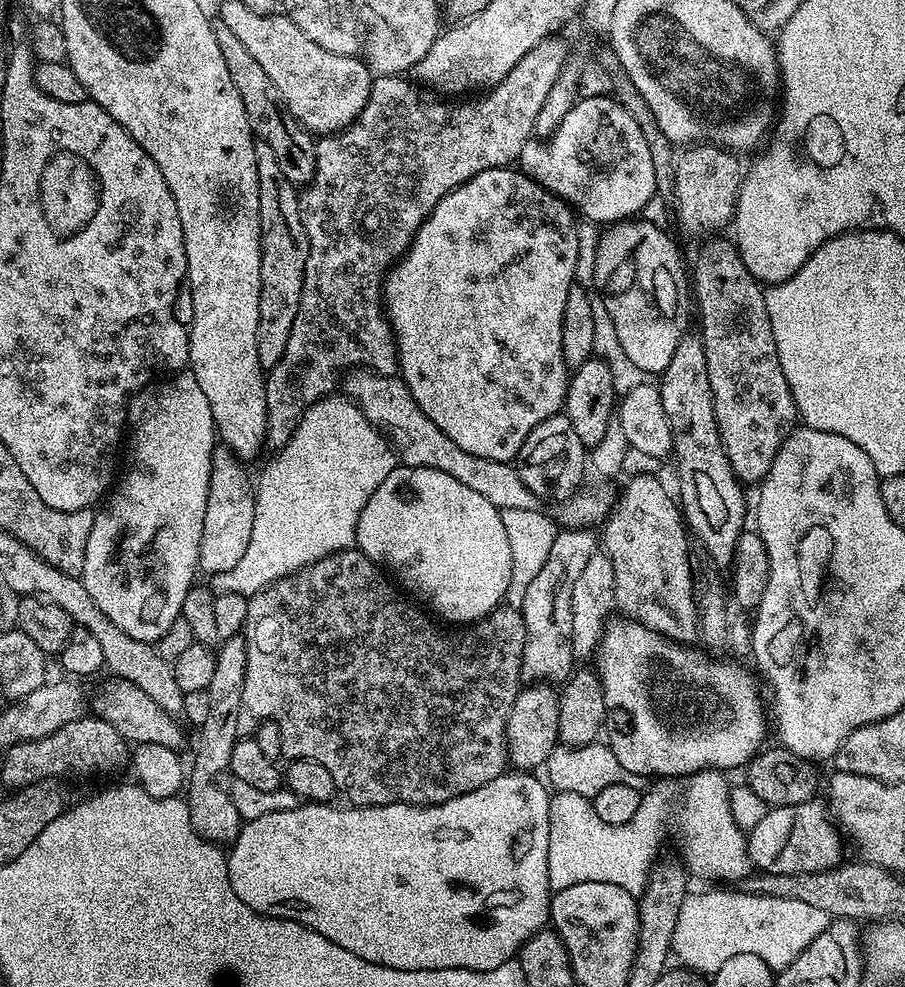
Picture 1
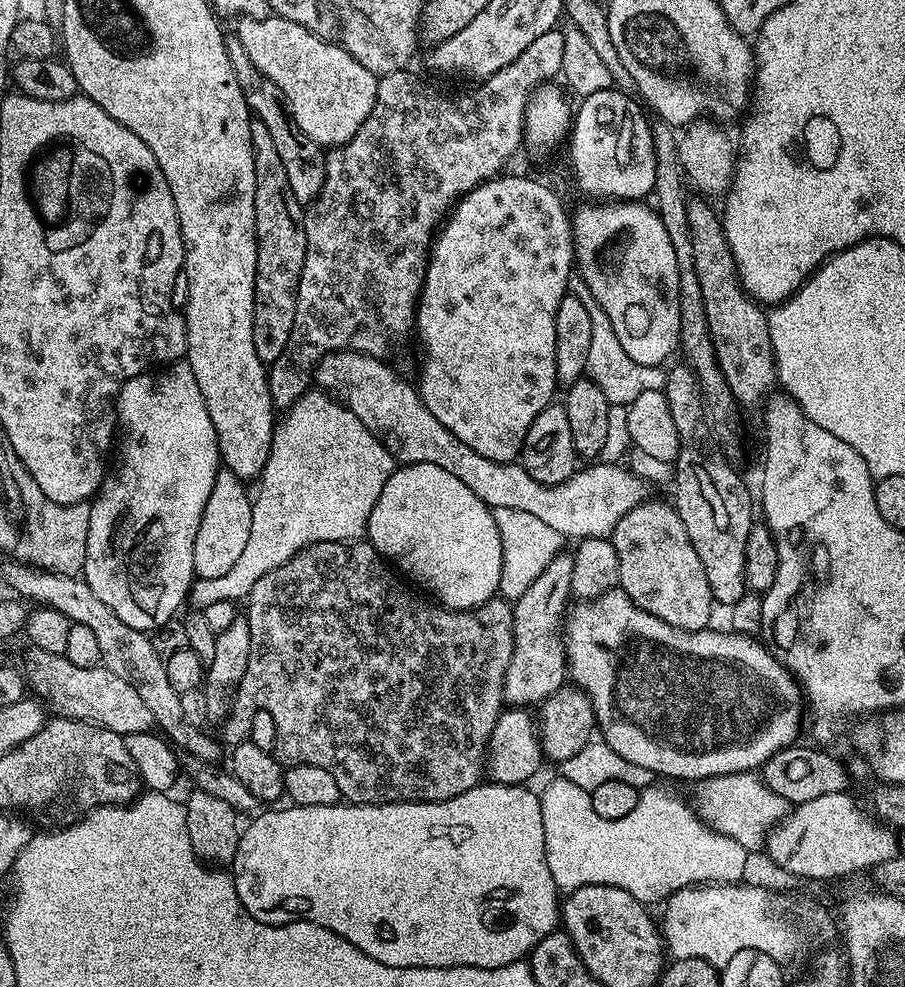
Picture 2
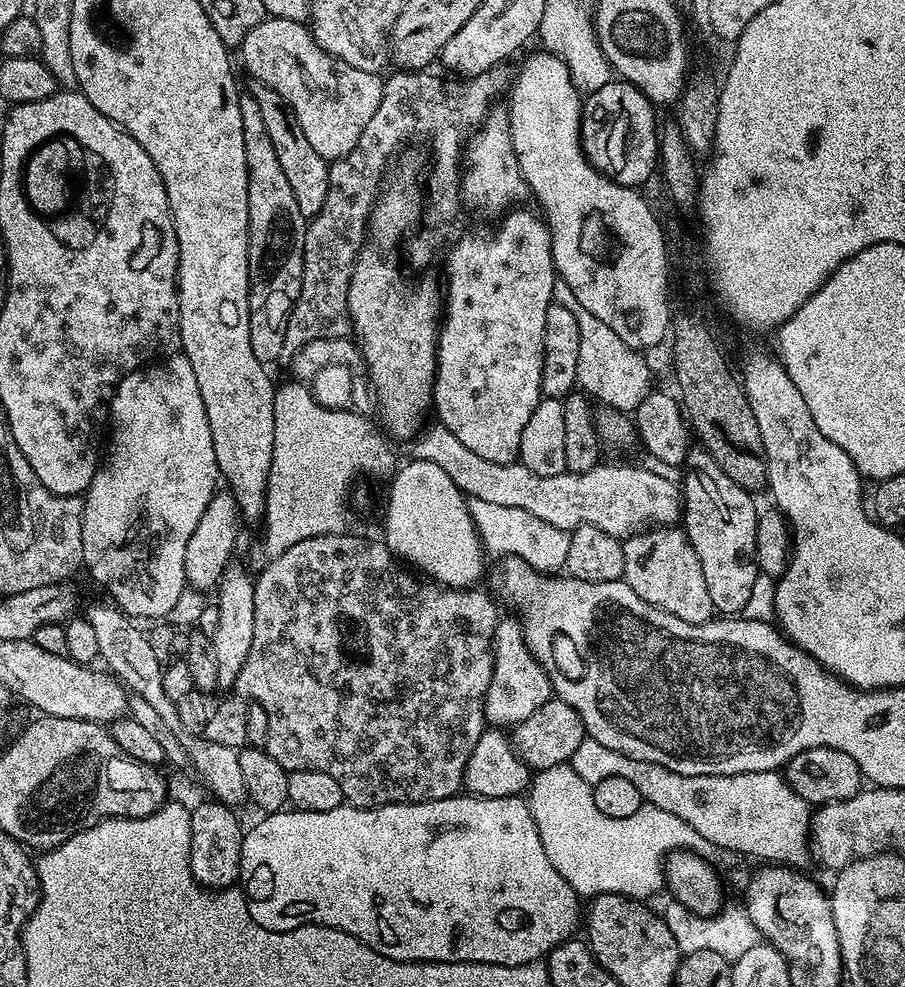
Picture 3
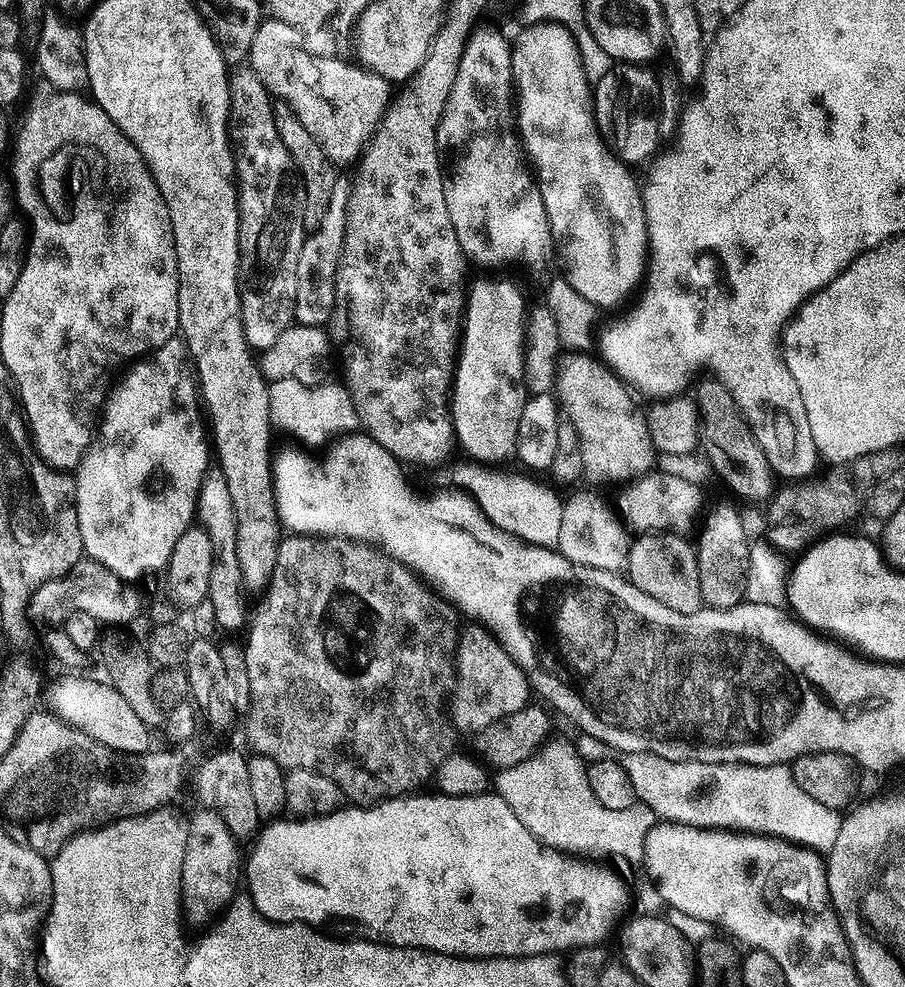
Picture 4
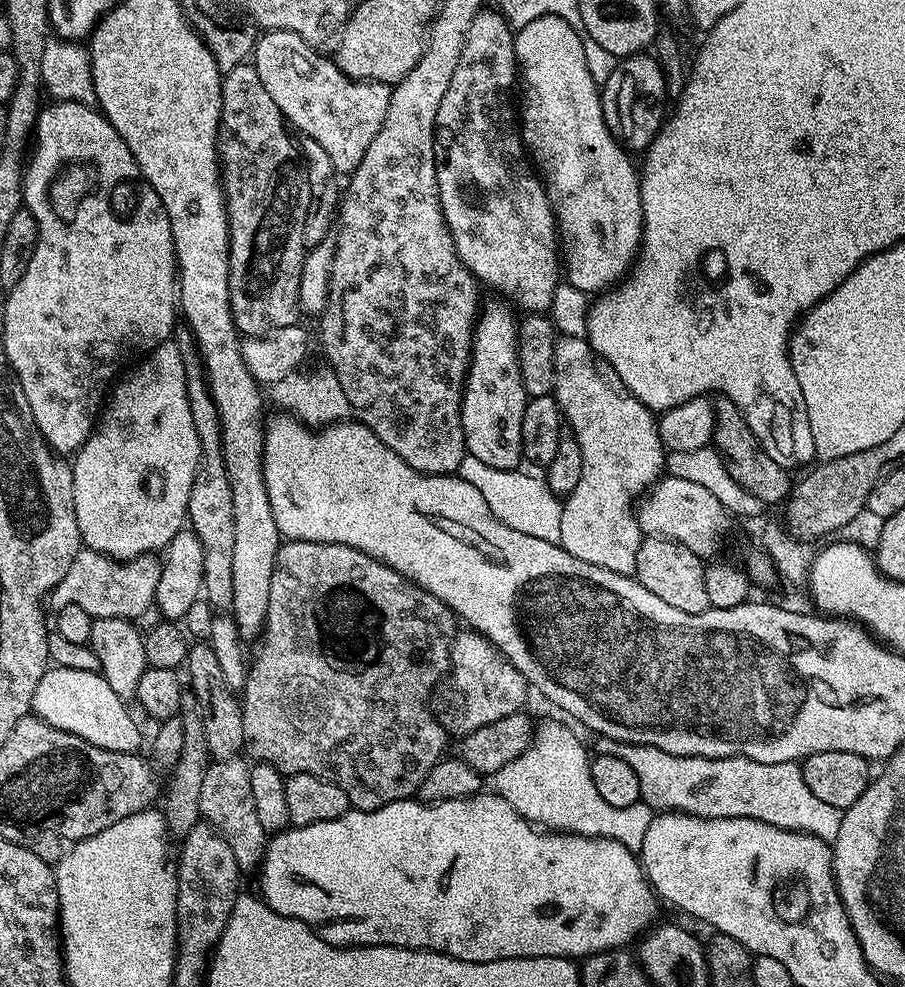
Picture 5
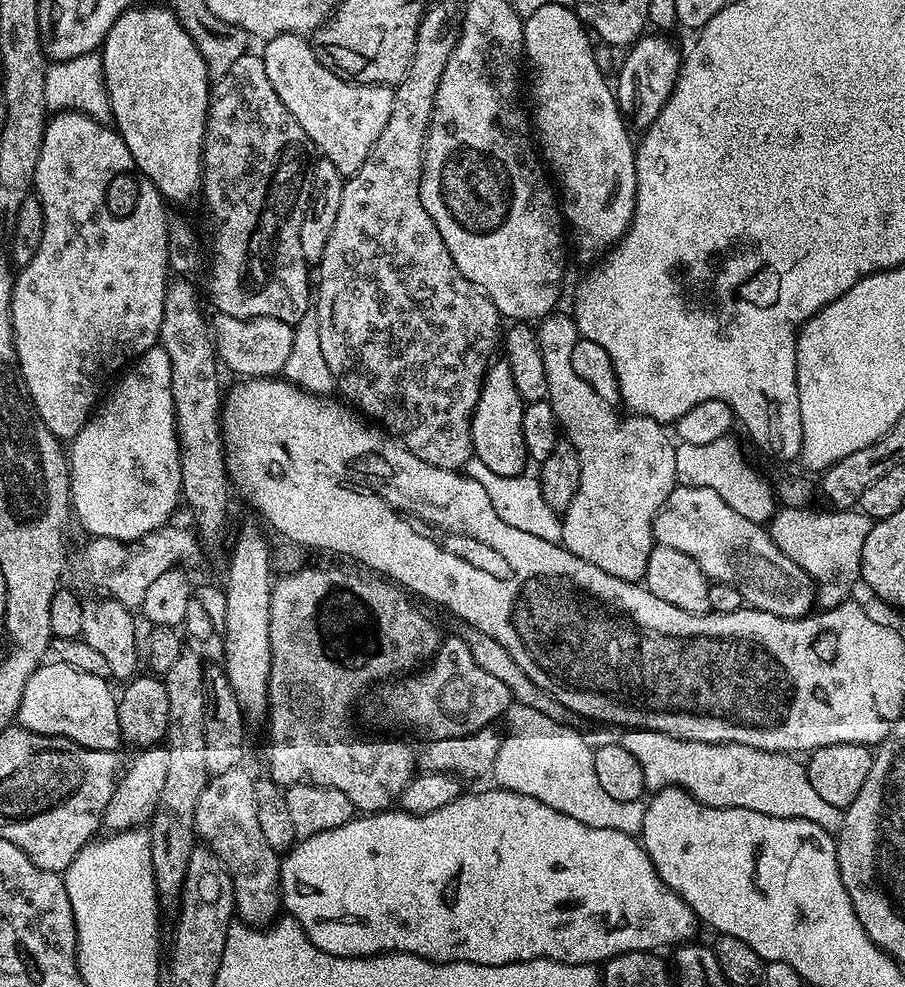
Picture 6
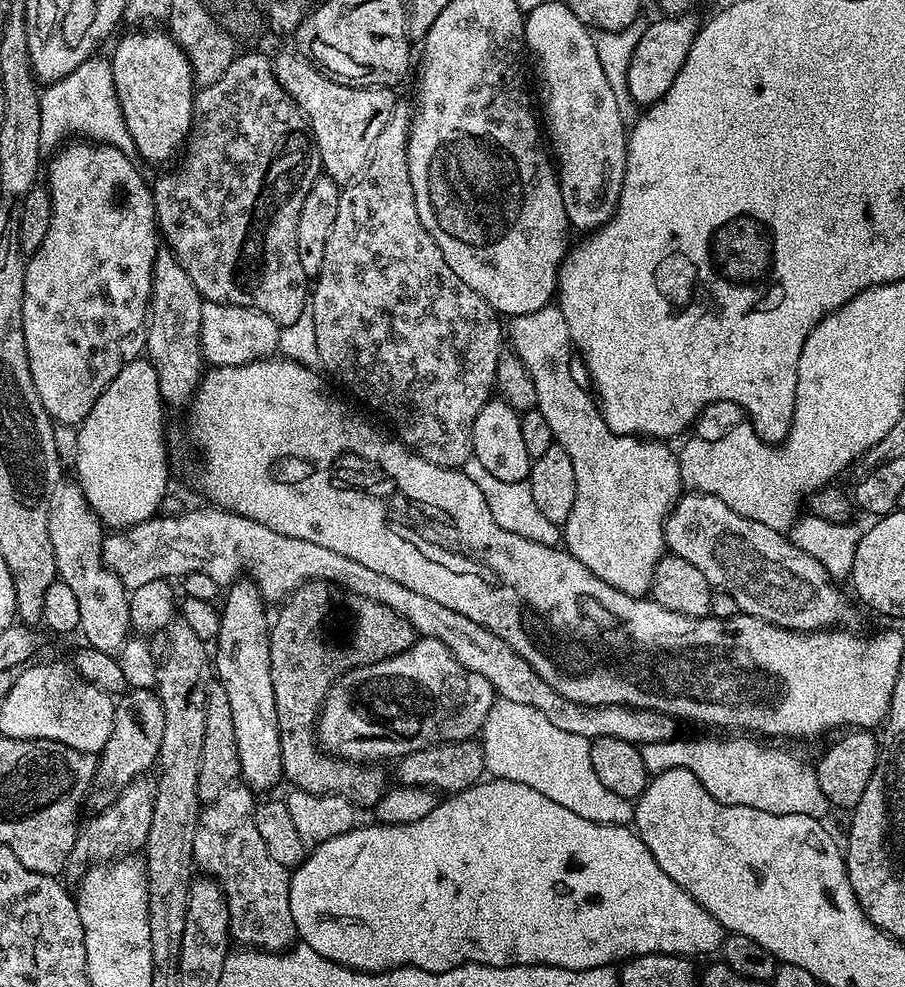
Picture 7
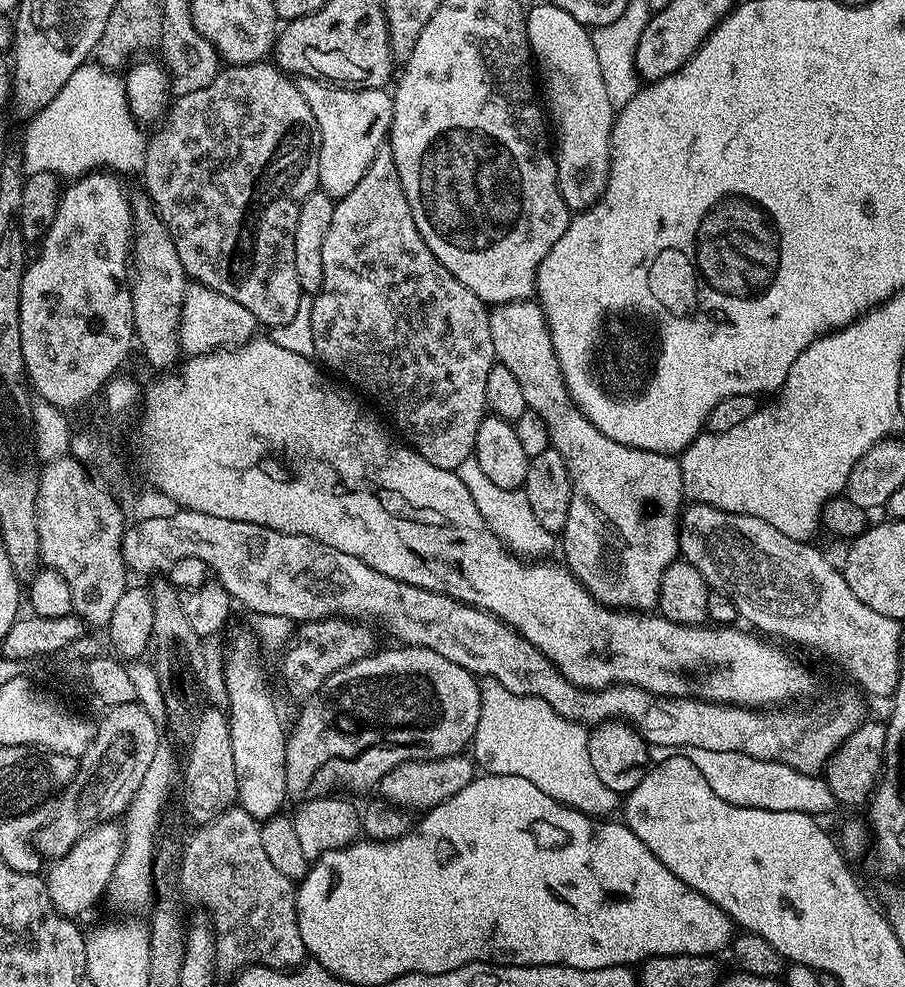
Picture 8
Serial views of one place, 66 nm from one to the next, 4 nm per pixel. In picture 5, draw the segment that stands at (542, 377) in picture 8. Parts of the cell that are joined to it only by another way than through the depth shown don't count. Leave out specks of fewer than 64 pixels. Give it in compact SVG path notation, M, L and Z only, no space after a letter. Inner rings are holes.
M558 340L555 343L554 401L556 400L557 406L560 407L561 414L568 419L567 427L576 437L578 450L582 454L584 463L582 478L578 478L578 486L574 486L574 490L566 497L560 508L562 530L559 545L574 558L582 558L582 562L590 562L594 566L614 570L623 576L632 576L636 570L636 555L642 539L642 533L636 521L634 501L661 479L666 468L666 449L656 429L657 421L652 409L638 402L635 396L628 400L628 404L620 404L620 396L612 396L612 392L608 392L608 388L604 388L604 384L600 384L600 380L592 376L592 371L588 372L589 365L580 368L580 364L572 364L572 352L568 352L572 344L562 344Z

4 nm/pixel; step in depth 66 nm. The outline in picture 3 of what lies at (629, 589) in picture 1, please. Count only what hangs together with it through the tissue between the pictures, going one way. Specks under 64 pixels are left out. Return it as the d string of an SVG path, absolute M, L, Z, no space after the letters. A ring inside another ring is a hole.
M652 526L647 530L633 532L623 541L624 574L623 581L650 606L666 610L674 614L674 618L682 618L682 622L701 624L713 619L714 609L710 602L710 593L706 591L706 577L702 574L702 562L698 562L698 554L694 546L690 546L688 536L680 526Z

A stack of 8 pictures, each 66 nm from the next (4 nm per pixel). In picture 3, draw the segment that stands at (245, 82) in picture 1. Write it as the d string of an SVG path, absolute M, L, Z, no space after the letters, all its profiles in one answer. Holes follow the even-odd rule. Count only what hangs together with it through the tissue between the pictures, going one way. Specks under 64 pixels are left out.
M249 79L247 83L247 95L252 96L254 102L258 102L258 110L262 110L262 122L266 122L266 134L270 134L270 142L274 142L274 154L278 154L278 162L282 165L282 170L290 182L290 190L294 190L294 198L298 198L300 208L304 213L314 214L319 210L320 204L326 202L329 161L324 160L322 154L318 154L318 150L314 150L314 146L310 146L306 134L302 134L302 126L298 126L298 118L290 110L290 106L284 101L282 94L278 94L278 90L270 90L270 86L266 86L261 80Z

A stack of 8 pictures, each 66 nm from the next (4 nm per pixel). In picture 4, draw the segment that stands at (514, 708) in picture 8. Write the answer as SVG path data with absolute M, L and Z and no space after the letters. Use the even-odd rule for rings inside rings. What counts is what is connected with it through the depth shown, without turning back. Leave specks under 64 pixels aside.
M549 747L543 751L539 756L532 757L526 762L515 764L513 768L503 769L499 774L500 777L495 777L494 788L499 795L503 796L505 802L514 810L514 814L518 814L518 818L526 826L526 830L530 830L530 834L534 834L536 839L544 845L545 849L555 850L560 854L571 854L570 852L577 852L580 856L636 856L639 857L645 850L645 841L652 832L657 819L654 813L649 808L637 806L630 810L606 810L606 806L602 806L602 802L598 802L598 798L594 798L594 790L590 790L590 782L588 781L588 769L585 761L581 760L575 751L569 750L567 752L564 748Z

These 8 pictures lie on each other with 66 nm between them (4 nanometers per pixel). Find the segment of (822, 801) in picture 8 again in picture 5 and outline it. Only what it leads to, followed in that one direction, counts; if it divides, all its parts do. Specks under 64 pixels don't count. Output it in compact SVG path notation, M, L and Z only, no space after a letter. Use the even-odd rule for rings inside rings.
M613 743L611 755L622 758L630 770L638 776L640 799L657 813L684 812L688 816L701 816L707 820L714 818L750 818L766 822L770 826L785 828L791 832L808 832L819 840L831 842L838 838L841 809L822 802L806 786L802 778L800 764L796 762L754 762L745 756L730 758L702 758L701 756L671 756L666 750L658 750L645 744Z

